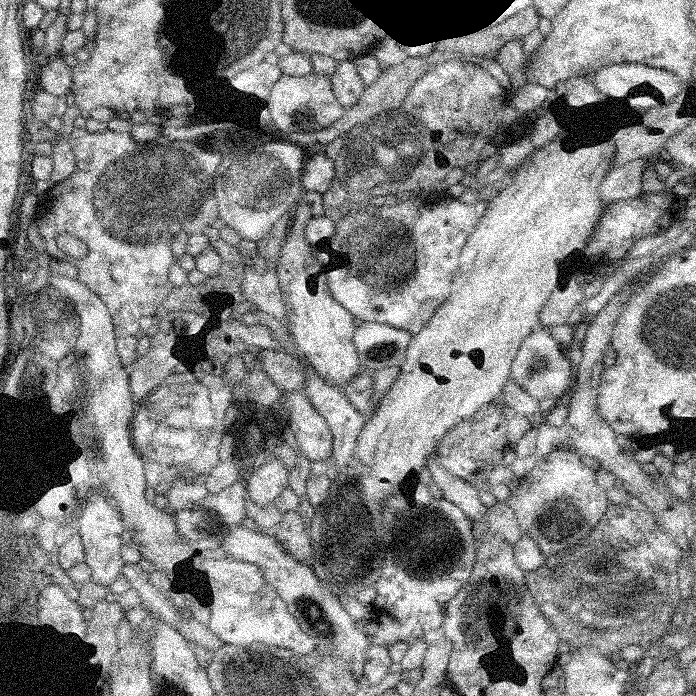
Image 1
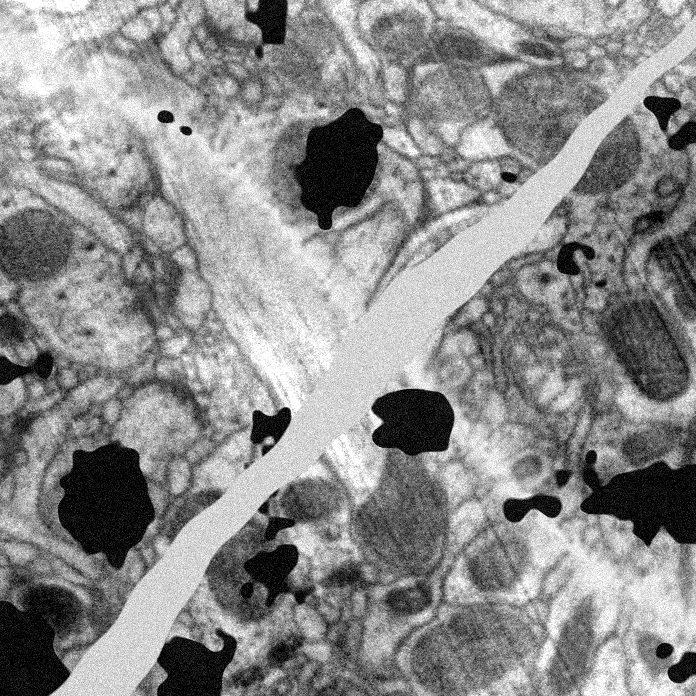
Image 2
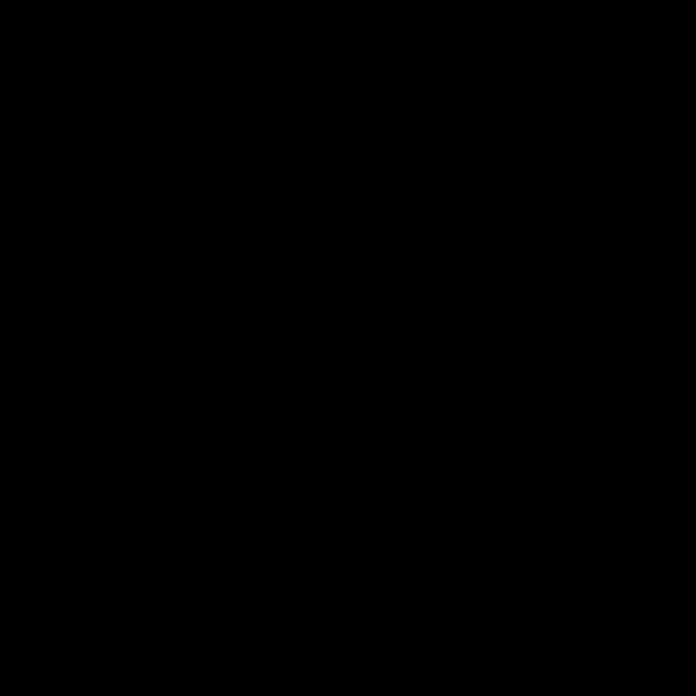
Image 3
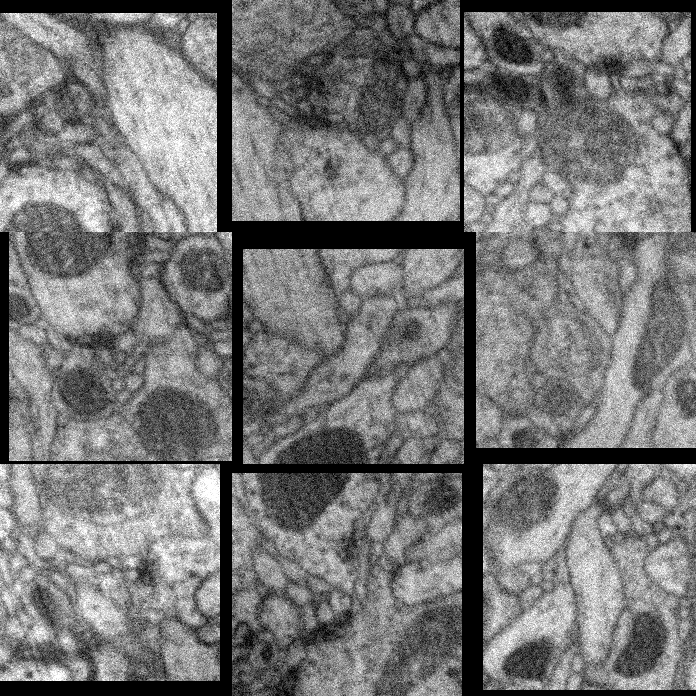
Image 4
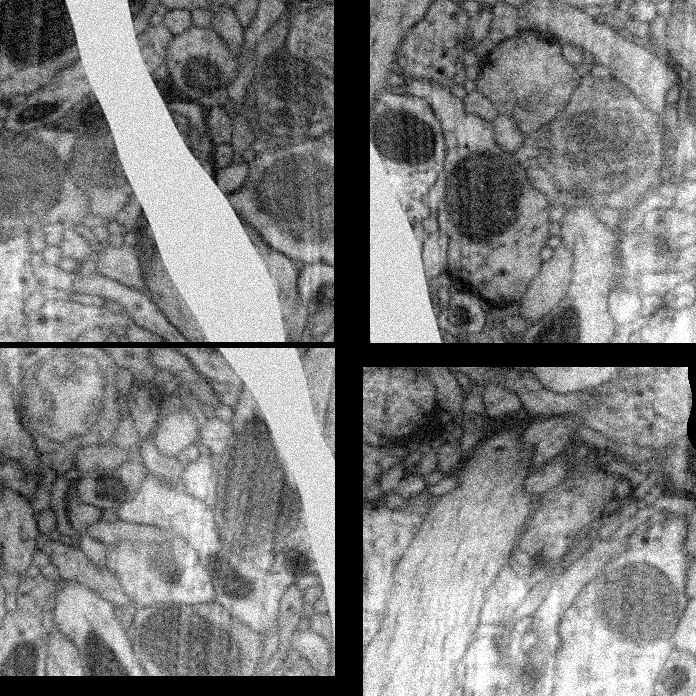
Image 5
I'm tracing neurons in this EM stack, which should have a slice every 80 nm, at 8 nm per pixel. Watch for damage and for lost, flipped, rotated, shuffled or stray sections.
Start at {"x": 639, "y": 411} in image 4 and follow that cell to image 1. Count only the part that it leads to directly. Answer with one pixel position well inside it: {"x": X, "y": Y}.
{"x": 100, "y": 526}

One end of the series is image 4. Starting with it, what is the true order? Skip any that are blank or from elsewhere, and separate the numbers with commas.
4, 1, 5, 2

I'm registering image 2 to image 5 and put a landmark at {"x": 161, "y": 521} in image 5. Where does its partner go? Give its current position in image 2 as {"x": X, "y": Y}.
{"x": 495, "y": 525}

